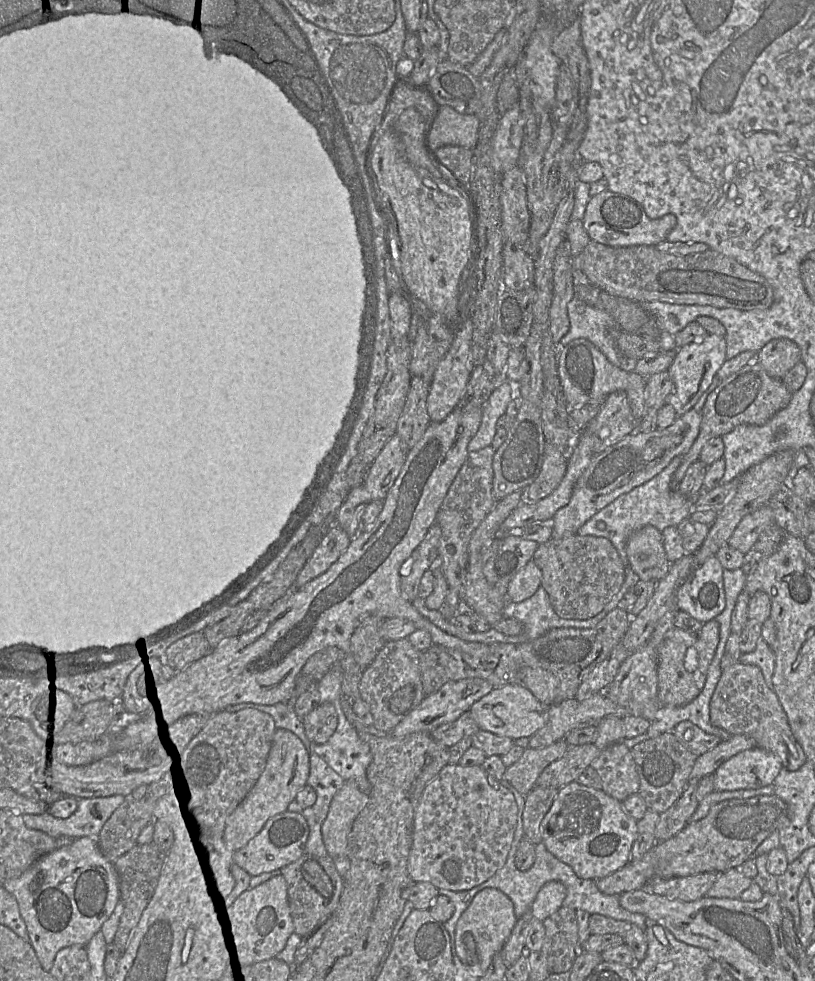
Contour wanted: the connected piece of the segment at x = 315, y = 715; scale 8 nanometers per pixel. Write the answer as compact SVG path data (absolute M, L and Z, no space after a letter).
M322 703L303 718L307 738L315 744L324 744L338 725L336 708L331 703Z

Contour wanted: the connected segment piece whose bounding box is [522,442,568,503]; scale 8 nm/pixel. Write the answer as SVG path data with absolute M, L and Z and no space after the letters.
M545 444L545 458L535 481L522 492L522 503L534 503L550 495L562 481L567 469L568 450Z

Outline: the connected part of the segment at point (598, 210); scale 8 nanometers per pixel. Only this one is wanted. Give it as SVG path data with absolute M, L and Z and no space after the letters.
M606 190L591 197L582 222L591 240L607 246L655 246L667 239L668 234L677 224L677 218L674 214L669 213L661 218L650 219L642 205L635 199Z

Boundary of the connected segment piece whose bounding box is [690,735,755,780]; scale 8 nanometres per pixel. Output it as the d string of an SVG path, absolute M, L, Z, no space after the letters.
M732 735L730 739L722 741L714 749L697 757L690 773L690 780L701 780L714 774L718 767L736 754L755 747L753 739L744 735Z

